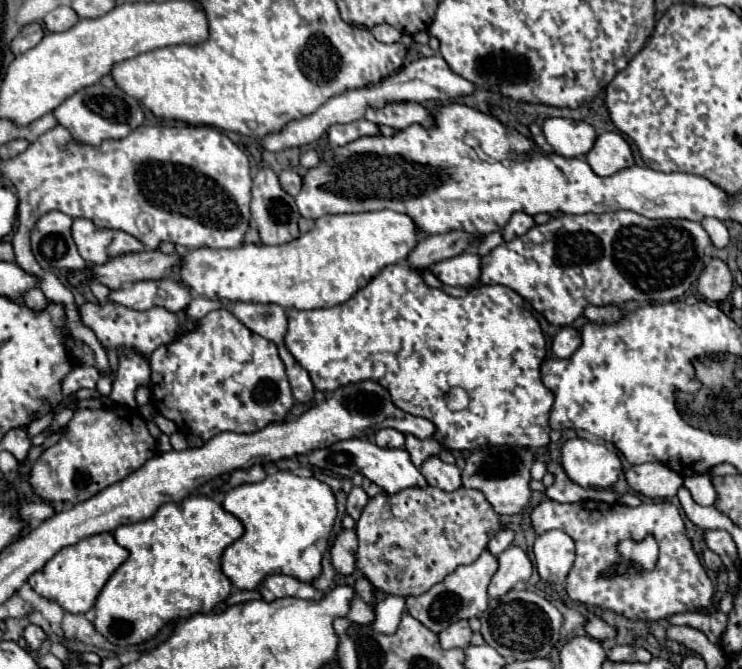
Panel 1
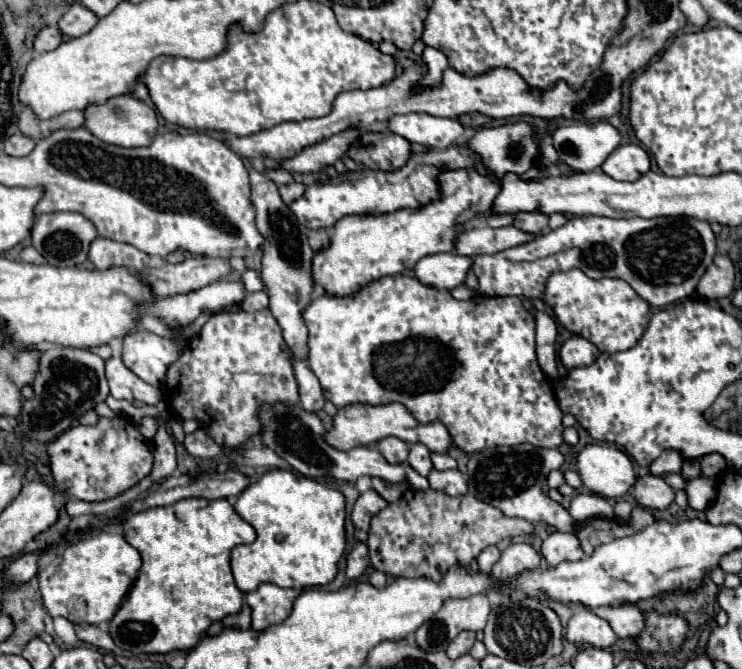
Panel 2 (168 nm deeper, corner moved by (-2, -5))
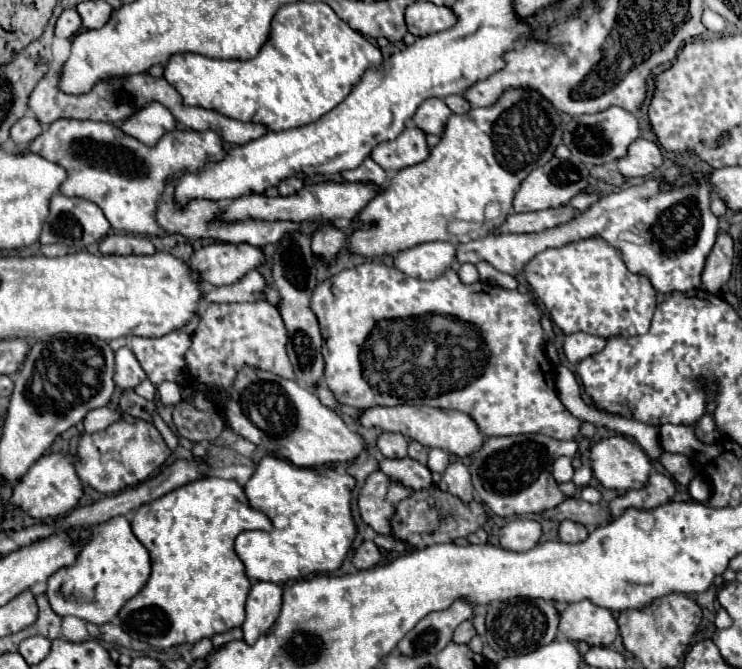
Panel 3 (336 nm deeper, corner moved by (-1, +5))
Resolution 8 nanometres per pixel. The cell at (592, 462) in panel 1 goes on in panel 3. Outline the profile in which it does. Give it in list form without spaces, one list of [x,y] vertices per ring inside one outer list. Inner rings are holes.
[[[622,435],[600,439],[590,449],[590,463],[594,477],[606,489],[638,489],[646,485],[650,475],[650,457],[638,447],[626,441]]]

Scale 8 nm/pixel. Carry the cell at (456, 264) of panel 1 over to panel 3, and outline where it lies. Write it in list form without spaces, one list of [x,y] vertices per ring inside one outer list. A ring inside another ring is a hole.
[[[422,243],[412,249],[394,255],[394,265],[416,279],[434,279],[446,273],[454,265],[454,245],[452,243]]]

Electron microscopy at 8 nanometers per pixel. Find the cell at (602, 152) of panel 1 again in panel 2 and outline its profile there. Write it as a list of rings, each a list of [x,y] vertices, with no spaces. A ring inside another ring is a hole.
[[[621,145],[611,153],[611,159],[607,159],[601,169],[617,181],[637,181],[651,169],[651,159],[639,145]]]

